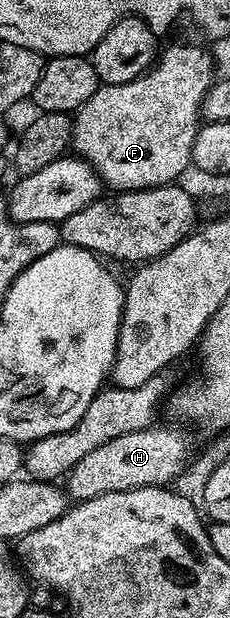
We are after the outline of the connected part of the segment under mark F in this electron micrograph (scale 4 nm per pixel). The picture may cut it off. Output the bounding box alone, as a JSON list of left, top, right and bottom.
[71,46,213,192]

